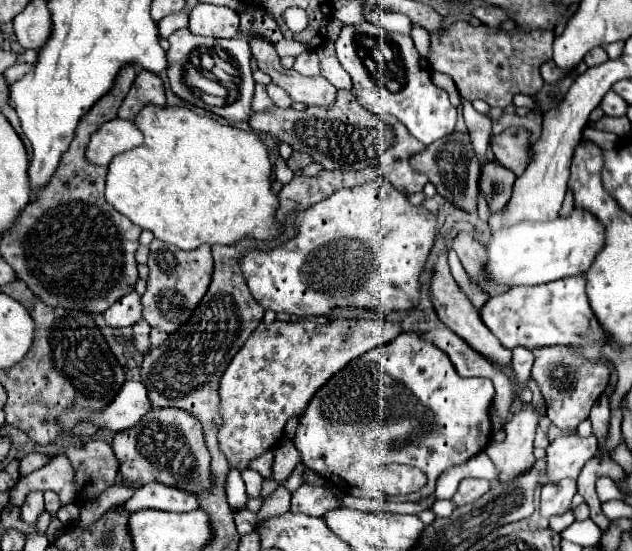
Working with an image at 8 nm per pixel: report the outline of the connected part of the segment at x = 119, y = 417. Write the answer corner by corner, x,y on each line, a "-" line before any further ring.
127,381
105,411
93,413
83,409
71,409
61,417
61,427
71,429
73,425
77,425
77,421
89,419
101,429
109,429
117,433
135,427
137,421
151,409
153,407
147,395
147,387
141,381

